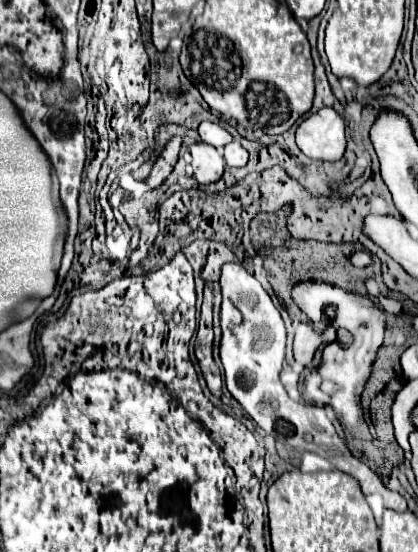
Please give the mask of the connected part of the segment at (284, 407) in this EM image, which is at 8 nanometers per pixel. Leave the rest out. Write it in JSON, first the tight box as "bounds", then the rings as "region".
{"bounds":[221,262,389,498],"region":[[[229,262],[223,266],[221,290],[223,290],[221,362],[225,368],[225,382],[231,396],[249,412],[249,416],[267,434],[275,432],[277,440],[289,444],[291,448],[309,450],[309,452],[303,452],[299,470],[317,472],[317,470],[331,470],[335,466],[337,470],[343,470],[345,474],[351,474],[355,480],[359,480],[363,494],[377,492],[385,498],[389,490],[383,486],[379,476],[369,466],[365,466],[361,460],[351,456],[345,442],[337,436],[333,422],[327,418],[325,408],[315,406],[315,404],[295,402],[285,392],[279,380],[281,364],[285,360],[285,324],[271,296],[241,264],[235,264],[235,262]]]}

